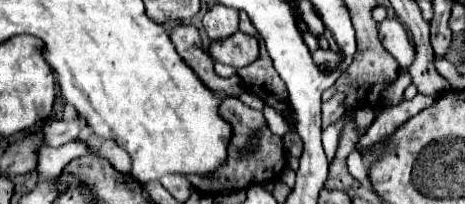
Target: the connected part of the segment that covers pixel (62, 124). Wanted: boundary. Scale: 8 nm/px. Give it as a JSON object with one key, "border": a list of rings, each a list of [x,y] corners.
{"border":[[[76,116],[74,120],[54,120],[48,122],[42,130],[46,134],[46,144],[48,146],[64,146],[72,140],[78,140],[82,128],[86,126],[84,118]]]}

